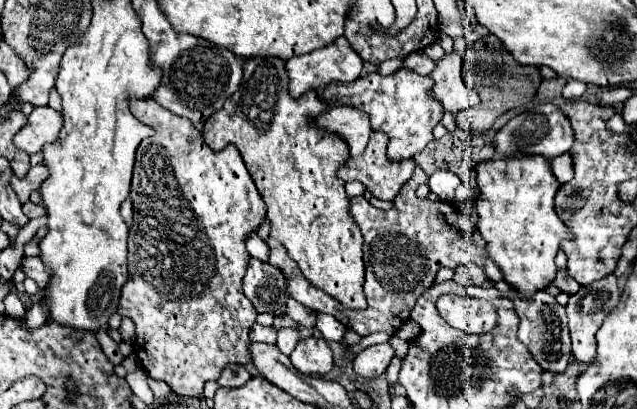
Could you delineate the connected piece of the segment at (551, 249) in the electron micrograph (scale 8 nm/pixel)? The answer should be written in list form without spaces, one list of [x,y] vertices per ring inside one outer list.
[[[515,157],[487,161],[477,167],[479,199],[475,201],[479,221],[477,231],[487,243],[489,259],[501,269],[503,279],[521,295],[547,289],[553,283],[555,255],[563,239],[573,239],[573,233],[553,209],[559,181],[551,175],[545,157]]]

